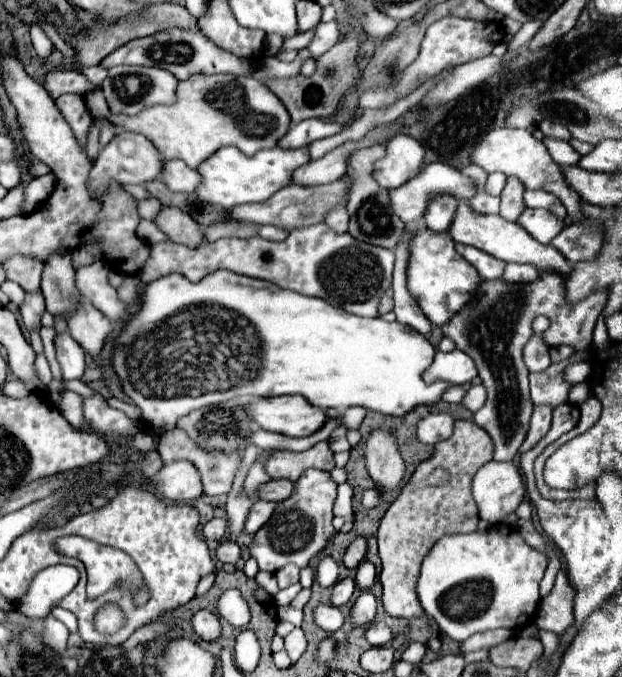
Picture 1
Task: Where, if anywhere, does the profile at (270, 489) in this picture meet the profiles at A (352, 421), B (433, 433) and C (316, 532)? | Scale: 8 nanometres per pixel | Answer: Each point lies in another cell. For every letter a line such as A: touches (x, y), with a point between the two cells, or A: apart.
A: apart
B: apart
C: touches (289, 495)

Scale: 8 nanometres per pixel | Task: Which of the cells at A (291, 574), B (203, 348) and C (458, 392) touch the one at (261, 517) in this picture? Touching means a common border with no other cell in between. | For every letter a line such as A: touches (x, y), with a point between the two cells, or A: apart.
A: apart
B: apart
C: apart

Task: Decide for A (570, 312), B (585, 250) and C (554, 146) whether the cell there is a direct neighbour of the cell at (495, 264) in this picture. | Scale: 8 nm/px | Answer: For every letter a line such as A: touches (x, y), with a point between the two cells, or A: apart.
A: touches (492, 279)
B: apart
C: apart

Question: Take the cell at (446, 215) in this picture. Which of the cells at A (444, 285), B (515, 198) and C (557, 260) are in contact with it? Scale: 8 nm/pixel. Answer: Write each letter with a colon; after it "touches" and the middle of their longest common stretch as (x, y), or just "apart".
A: touches (434, 230)
B: apart
C: touches (454, 216)

